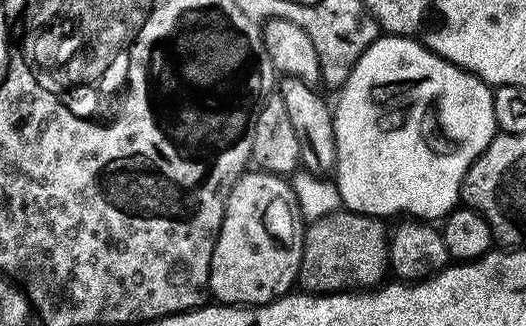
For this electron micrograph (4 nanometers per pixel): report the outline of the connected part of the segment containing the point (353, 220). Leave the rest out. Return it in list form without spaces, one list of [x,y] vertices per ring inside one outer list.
[[[337,212],[313,221],[304,231],[304,255],[300,265],[299,285],[313,294],[334,294],[340,292],[359,292],[375,288],[385,281],[384,273],[390,270],[388,260],[388,240],[390,230],[381,219],[368,214]]]

